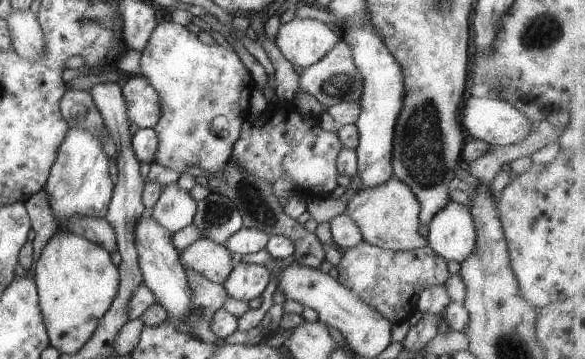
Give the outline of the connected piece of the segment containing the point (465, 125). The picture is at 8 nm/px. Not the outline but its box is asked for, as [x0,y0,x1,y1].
[460,95,531,146]

